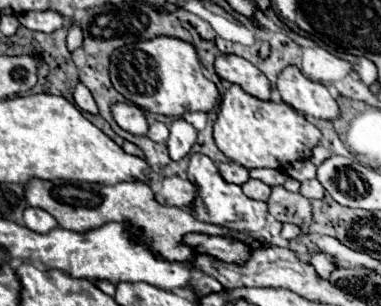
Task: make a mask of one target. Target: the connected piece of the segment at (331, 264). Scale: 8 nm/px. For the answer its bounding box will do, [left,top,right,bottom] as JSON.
[308,254,336,278]

